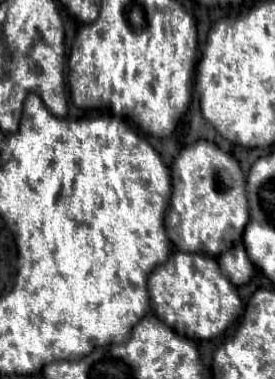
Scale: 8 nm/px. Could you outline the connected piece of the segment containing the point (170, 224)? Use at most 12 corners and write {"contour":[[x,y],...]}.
{"contour":[[206,139],[172,163],[166,233],[218,257],[242,239],[246,177]]}

